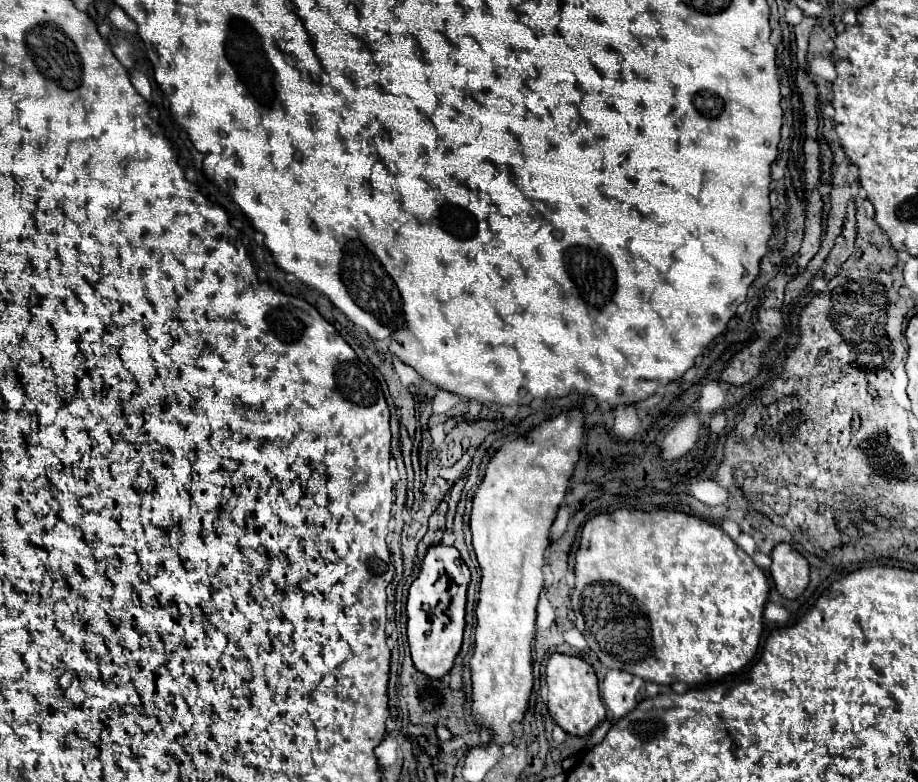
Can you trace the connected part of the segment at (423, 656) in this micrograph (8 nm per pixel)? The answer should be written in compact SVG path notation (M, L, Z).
M438 543L428 549L422 571L414 579L408 595L408 641L412 651L412 661L418 671L428 677L444 677L460 651L464 633L464 607L466 589L470 583L470 571L462 561L456 547Z

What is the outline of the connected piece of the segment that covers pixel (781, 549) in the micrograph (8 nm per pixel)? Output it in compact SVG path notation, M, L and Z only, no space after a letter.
M778 543L770 557L770 575L778 593L786 599L800 597L810 583L810 565L806 557L788 543Z

